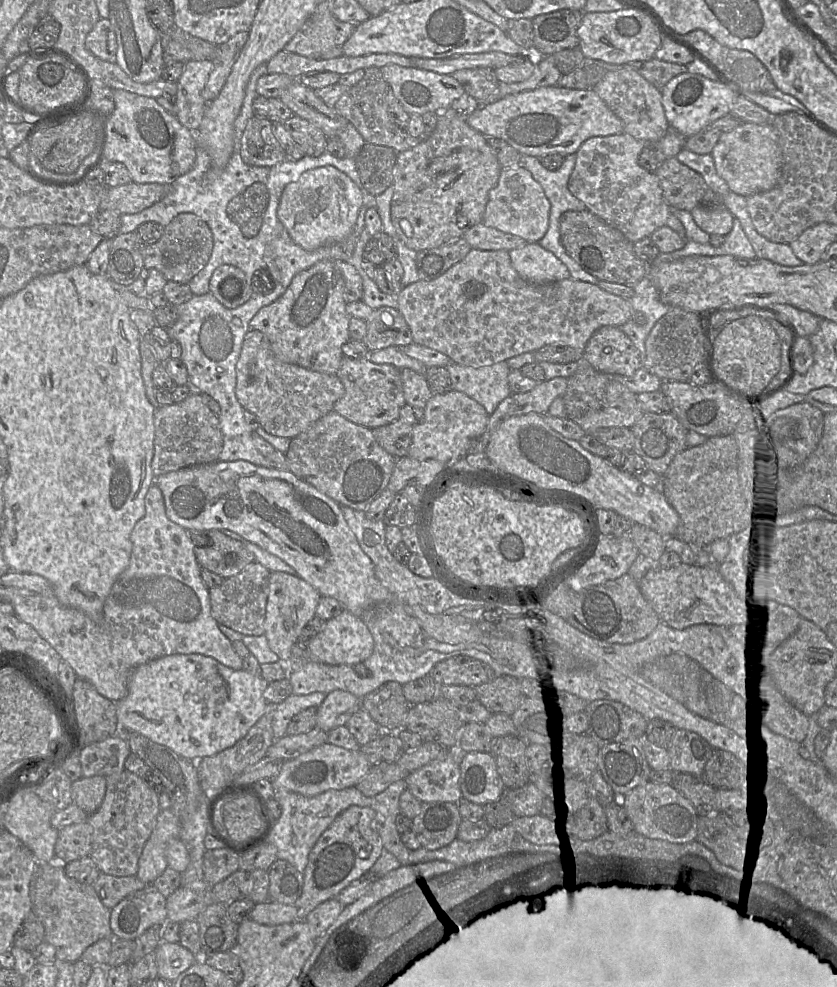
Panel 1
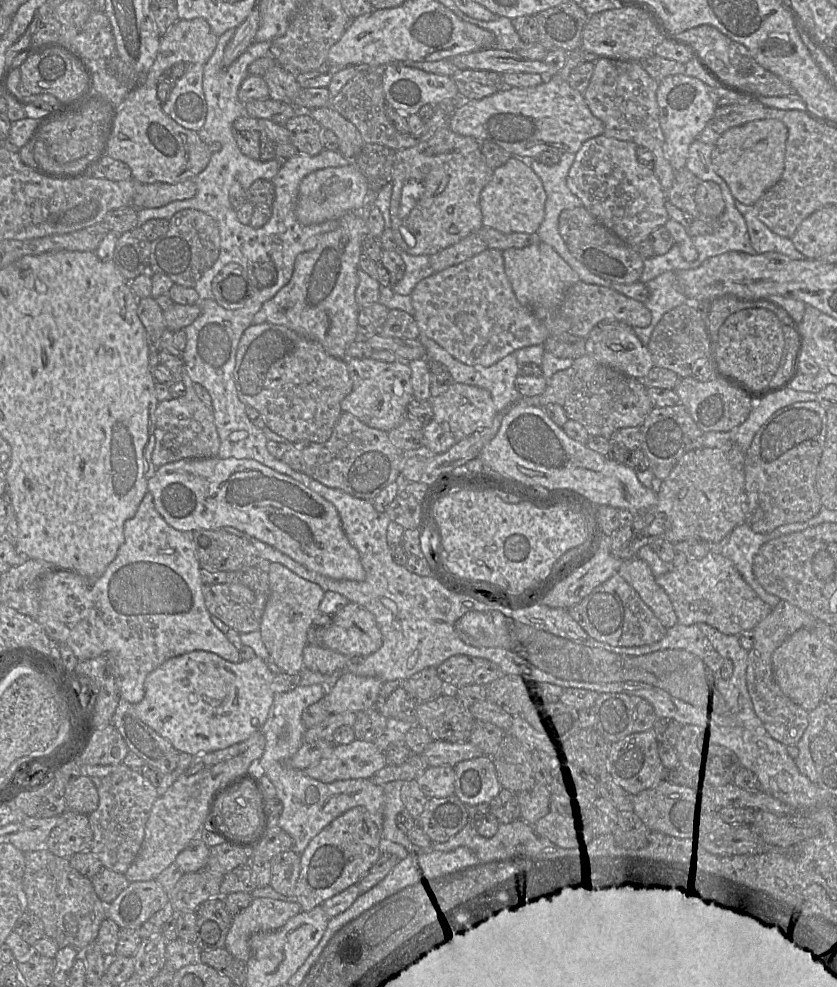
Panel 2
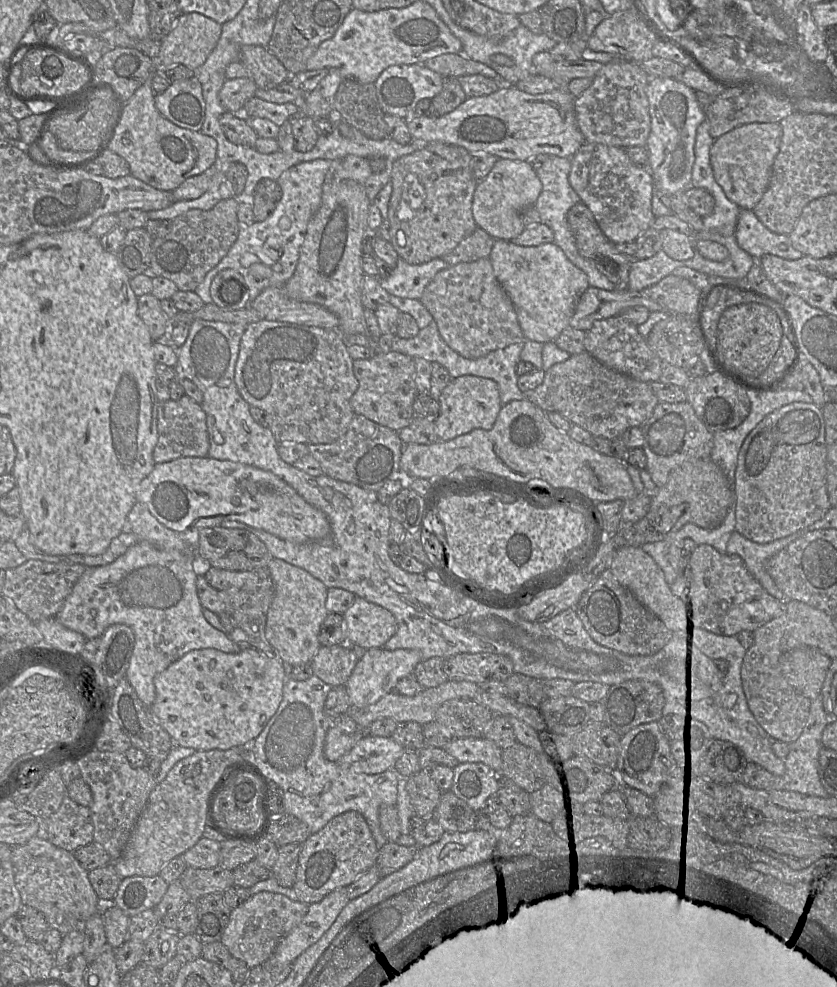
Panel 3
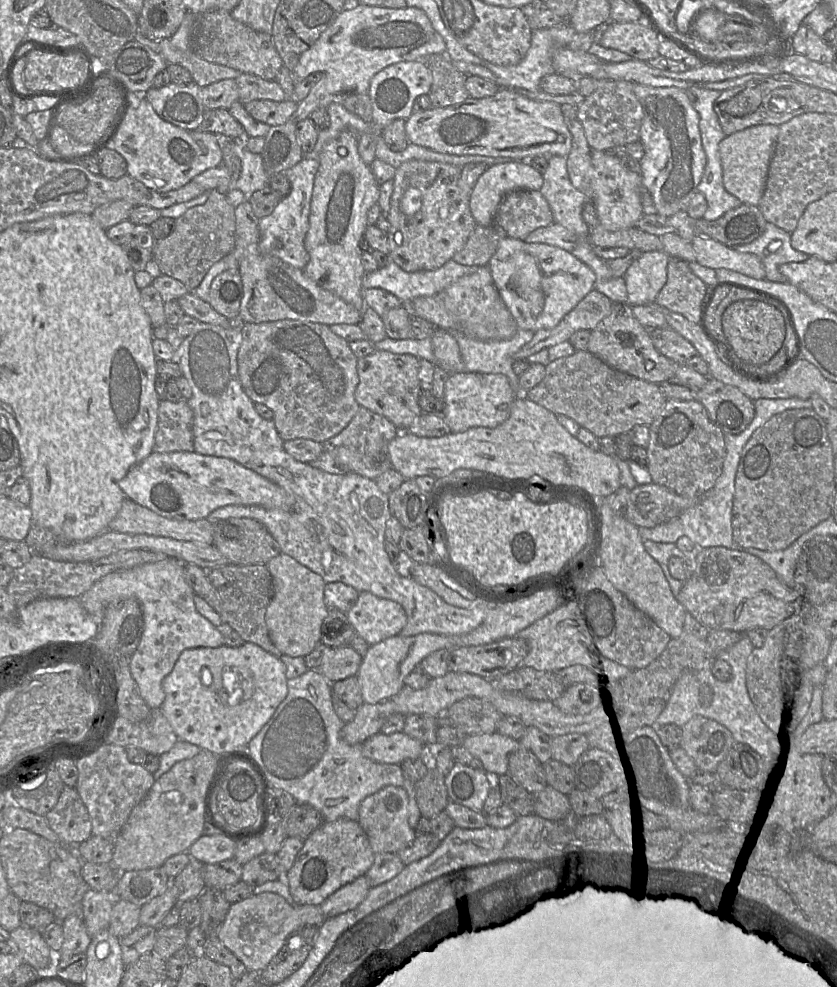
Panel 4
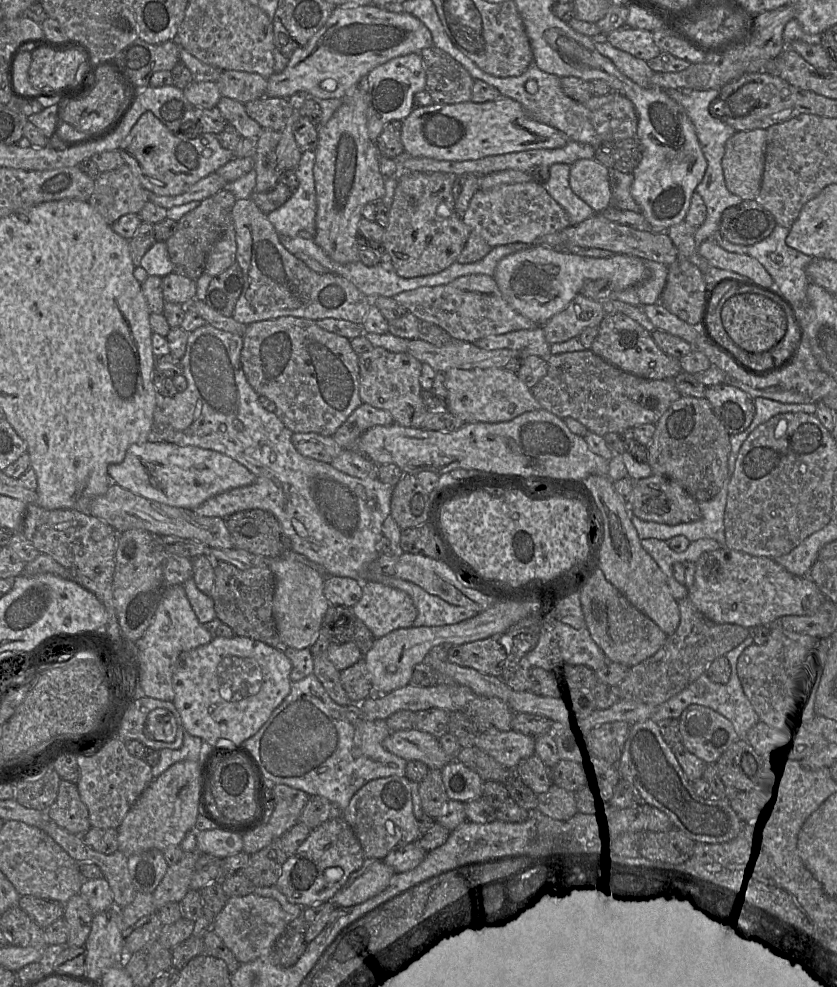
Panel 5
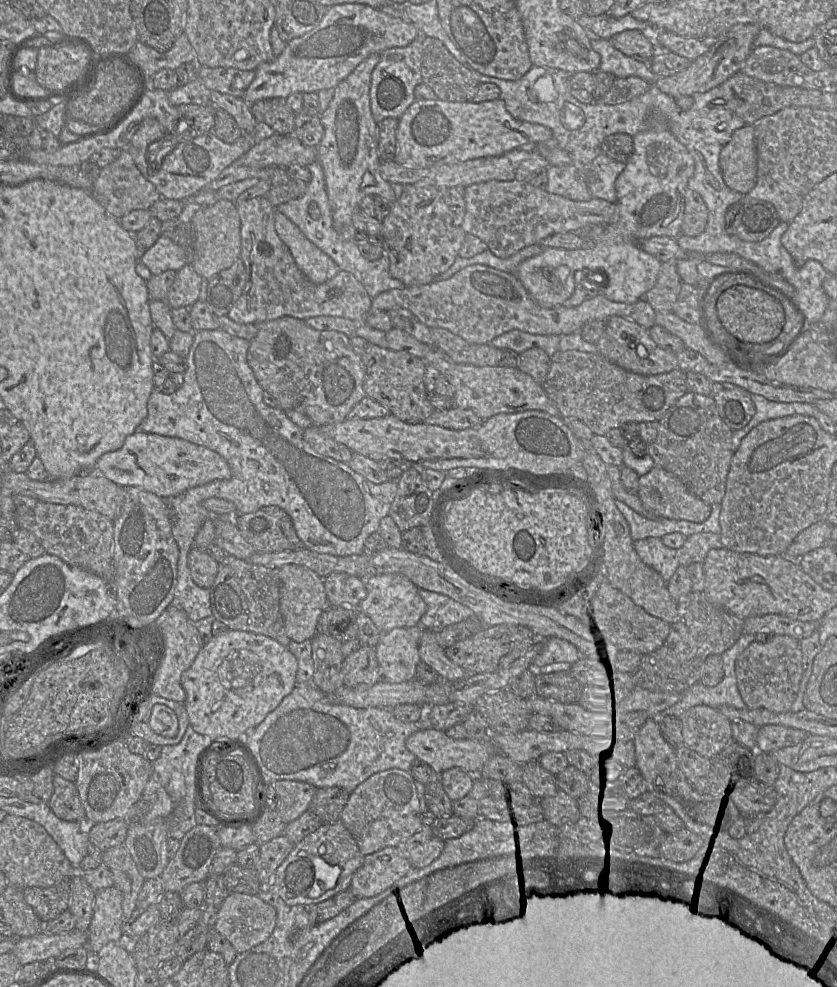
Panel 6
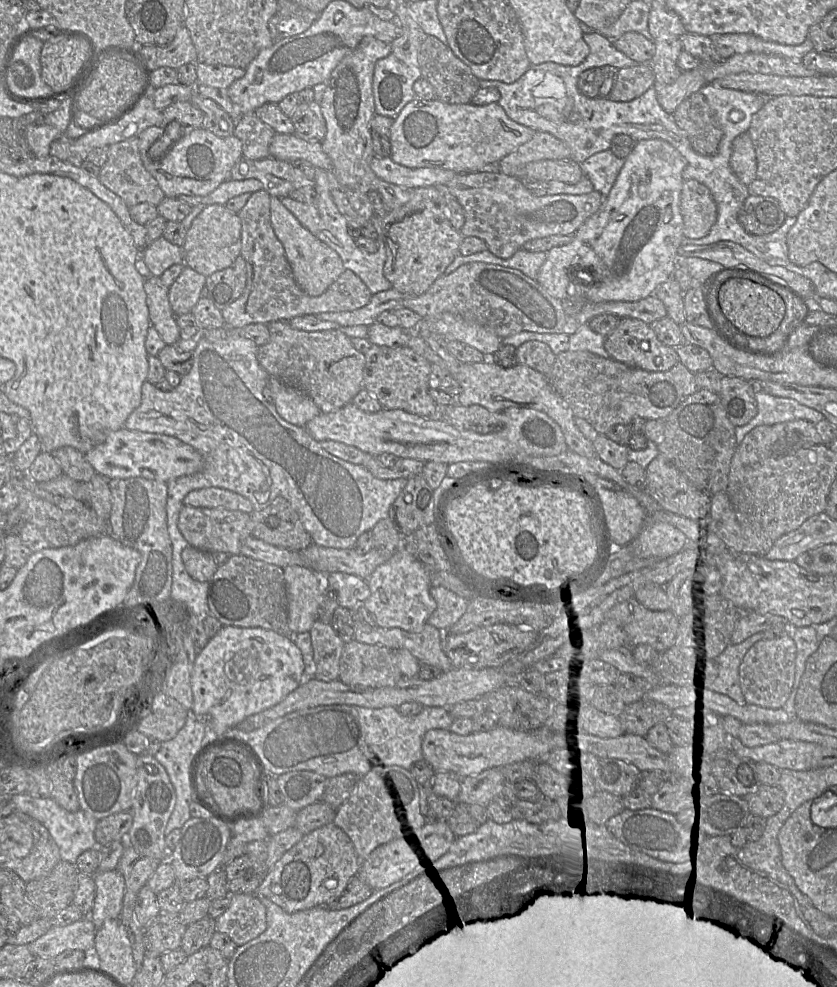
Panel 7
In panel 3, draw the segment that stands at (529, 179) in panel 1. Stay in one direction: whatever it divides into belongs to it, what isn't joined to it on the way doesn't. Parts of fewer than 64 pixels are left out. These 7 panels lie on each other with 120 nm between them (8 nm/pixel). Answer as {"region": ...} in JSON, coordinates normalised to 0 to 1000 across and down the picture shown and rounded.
{"region":[[[595,161],[566,194],[564,216],[570,230],[593,243],[609,244],[619,240],[628,231],[624,215],[639,208],[646,194],[646,182],[633,163]]]}

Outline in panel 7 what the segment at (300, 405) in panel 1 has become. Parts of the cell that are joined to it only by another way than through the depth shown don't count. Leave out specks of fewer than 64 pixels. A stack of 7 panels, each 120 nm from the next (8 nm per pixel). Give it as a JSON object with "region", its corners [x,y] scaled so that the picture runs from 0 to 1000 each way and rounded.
{"region":[[[326,325],[319,328],[323,342],[320,347],[313,351],[308,352],[307,355],[307,365],[312,372],[321,379],[323,382],[331,383],[337,388],[349,393],[352,393],[361,398],[368,400],[375,408],[380,411],[384,418],[394,418],[401,416],[416,408],[422,406],[422,403],[432,395],[434,392],[434,384],[435,384],[435,371],[436,371],[436,361],[434,358],[427,356],[419,347],[419,342],[409,337],[405,334],[386,334],[386,335],[364,335],[351,333],[346,330],[343,325]]]}

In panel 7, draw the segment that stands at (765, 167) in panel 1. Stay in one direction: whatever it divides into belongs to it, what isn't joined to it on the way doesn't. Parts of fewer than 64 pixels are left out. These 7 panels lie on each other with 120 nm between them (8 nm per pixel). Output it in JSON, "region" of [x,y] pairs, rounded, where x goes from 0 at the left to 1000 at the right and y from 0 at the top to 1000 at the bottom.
{"region":[[[894,133],[876,142],[872,169],[882,182],[892,189],[903,180],[903,155]]]}

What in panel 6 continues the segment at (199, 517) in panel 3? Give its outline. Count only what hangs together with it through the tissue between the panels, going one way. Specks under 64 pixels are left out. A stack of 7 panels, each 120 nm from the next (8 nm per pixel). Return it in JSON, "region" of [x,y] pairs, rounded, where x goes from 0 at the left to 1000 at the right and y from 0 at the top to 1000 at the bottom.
{"region":[[[164,436],[161,439],[152,442],[143,455],[119,462],[115,468],[114,476],[137,490],[147,493],[167,493],[197,507],[216,501],[227,494],[244,491],[256,486],[271,486],[276,483],[274,470],[254,456],[220,445],[192,442],[168,436]]]}

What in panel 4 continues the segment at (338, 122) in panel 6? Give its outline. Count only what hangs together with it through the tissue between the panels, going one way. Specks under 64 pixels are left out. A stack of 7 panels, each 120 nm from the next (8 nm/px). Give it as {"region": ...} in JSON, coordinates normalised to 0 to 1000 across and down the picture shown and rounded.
{"region":[[[410,133],[392,144],[380,163],[370,205],[369,231],[363,241],[369,264],[362,275],[379,289],[398,296],[432,317],[437,311],[432,291],[437,276],[429,244],[440,228],[438,215],[453,201],[454,188],[442,168],[429,157],[428,137],[423,134]]]}

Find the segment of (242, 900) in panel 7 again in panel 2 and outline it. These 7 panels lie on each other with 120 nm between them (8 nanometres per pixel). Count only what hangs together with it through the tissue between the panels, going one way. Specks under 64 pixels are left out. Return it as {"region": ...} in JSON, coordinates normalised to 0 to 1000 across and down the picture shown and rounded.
{"region":[[[306,910],[277,930],[270,948],[269,961],[281,971],[295,975],[299,971],[299,950],[307,944],[327,943],[361,923],[354,913]]]}

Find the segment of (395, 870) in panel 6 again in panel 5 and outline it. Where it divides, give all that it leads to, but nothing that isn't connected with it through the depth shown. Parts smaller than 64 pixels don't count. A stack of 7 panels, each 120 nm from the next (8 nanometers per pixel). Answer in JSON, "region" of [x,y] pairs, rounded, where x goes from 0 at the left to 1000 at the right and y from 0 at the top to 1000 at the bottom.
{"region":[[[437,869],[394,913],[401,918],[428,916],[455,905],[472,886],[458,870]]]}

